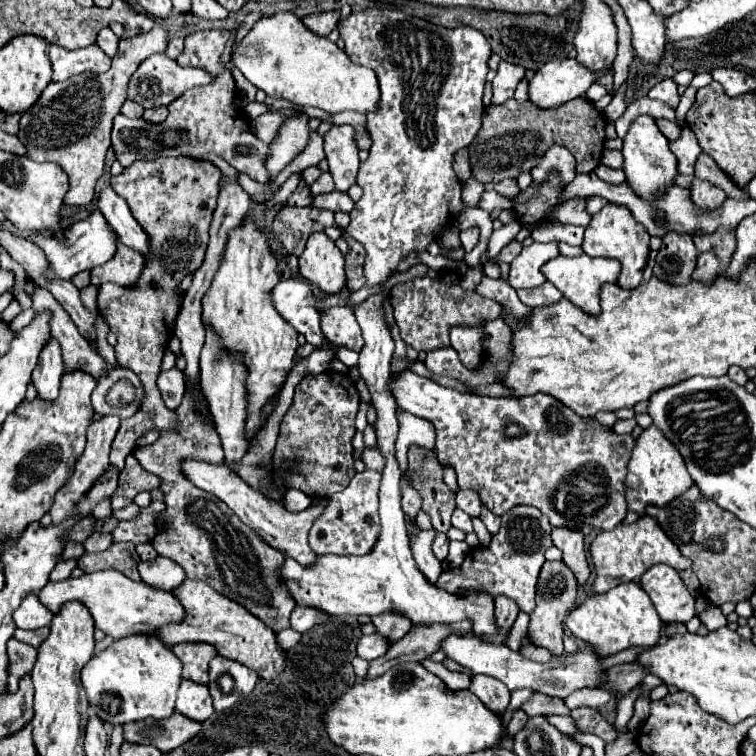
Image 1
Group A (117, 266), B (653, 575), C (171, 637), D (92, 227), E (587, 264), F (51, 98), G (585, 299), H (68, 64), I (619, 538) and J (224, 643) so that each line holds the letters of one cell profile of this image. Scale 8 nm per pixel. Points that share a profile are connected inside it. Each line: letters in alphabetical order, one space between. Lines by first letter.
A
B
C J
D
E G
F
H
I

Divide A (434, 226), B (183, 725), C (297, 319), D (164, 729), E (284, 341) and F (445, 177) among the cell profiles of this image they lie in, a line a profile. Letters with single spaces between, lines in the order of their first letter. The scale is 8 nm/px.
A F
B D
C
E

